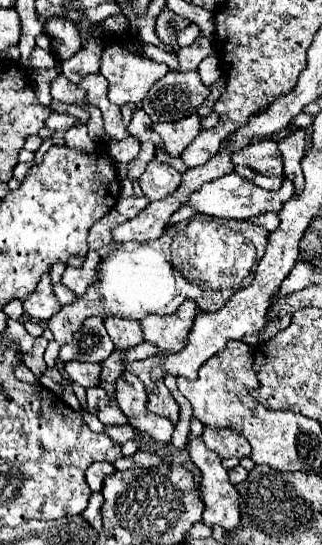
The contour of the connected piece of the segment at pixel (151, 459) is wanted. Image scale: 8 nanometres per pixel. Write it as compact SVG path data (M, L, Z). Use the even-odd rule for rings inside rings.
M141 448L137 450L133 456L129 458L121 458L117 460L113 466L117 470L127 470L127 468L153 468L153 466L161 466L165 460L161 456L157 456L155 452L147 450L147 448Z

